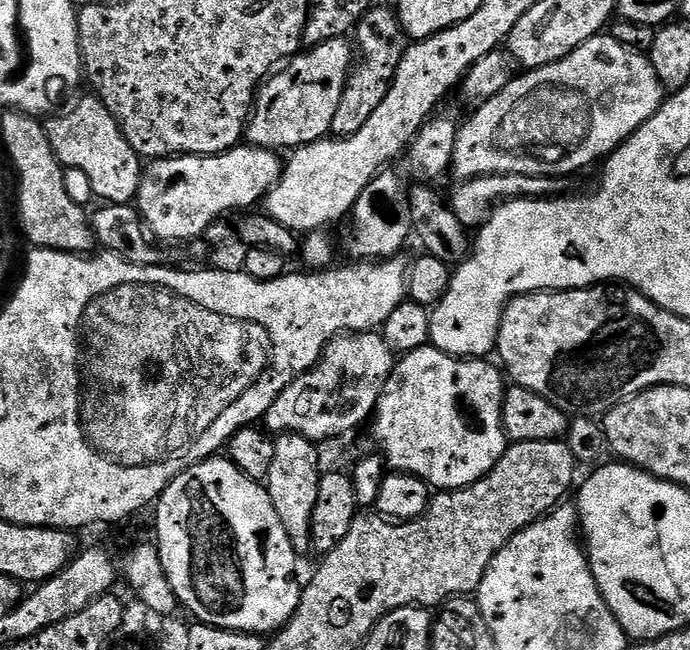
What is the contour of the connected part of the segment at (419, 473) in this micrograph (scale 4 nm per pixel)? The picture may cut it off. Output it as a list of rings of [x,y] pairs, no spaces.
[[[425,346],[405,352],[395,361],[392,376],[386,382],[384,392],[376,404],[376,410],[371,417],[372,436],[376,439],[379,455],[383,456],[385,465],[392,472],[409,472],[412,476],[422,478],[433,489],[455,490],[457,488],[469,488],[474,482],[478,482],[487,472],[492,472],[494,466],[504,457],[504,451],[510,447],[508,435],[504,433],[504,395],[506,393],[506,376],[495,363],[491,364],[488,358],[461,358],[459,356],[447,356],[444,352],[431,346]]]

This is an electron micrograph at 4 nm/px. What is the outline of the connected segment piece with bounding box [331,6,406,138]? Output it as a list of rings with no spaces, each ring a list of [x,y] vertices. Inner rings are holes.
[[[373,7],[372,11],[365,14],[356,25],[355,36],[358,66],[353,67],[348,85],[342,94],[342,102],[338,102],[338,110],[334,110],[331,135],[336,138],[358,134],[358,130],[362,130],[362,126],[370,122],[370,114],[374,114],[374,110],[382,106],[382,98],[386,98],[388,86],[396,76],[398,62],[402,62],[406,47],[404,27],[400,24],[400,17],[391,7]]]

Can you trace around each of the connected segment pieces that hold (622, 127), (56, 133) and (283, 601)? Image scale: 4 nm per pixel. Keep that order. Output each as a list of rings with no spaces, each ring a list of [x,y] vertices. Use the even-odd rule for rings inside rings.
[[[601,34],[590,38],[578,50],[571,52],[566,58],[562,58],[553,64],[547,64],[541,68],[533,68],[517,75],[508,85],[494,98],[490,98],[486,103],[479,105],[476,112],[463,124],[456,135],[456,145],[452,155],[451,171],[457,172],[460,180],[470,180],[474,176],[489,176],[490,174],[530,174],[531,176],[555,176],[557,178],[571,177],[571,172],[580,172],[583,168],[588,168],[592,163],[603,161],[619,144],[624,143],[628,137],[635,134],[647,120],[650,119],[660,105],[666,99],[666,89],[663,82],[658,78],[658,70],[654,70],[651,55],[635,52],[632,48],[622,46],[610,34]]]
[[[95,94],[87,95],[82,97],[69,112],[64,112],[61,116],[53,115],[47,121],[46,127],[50,146],[64,168],[82,170],[82,174],[86,174],[86,178],[90,178],[92,194],[97,201],[100,200],[104,204],[132,204],[140,189],[142,157],[132,149],[130,142],[126,142],[118,122],[112,117],[110,110],[106,110],[106,106],[100,101],[100,97]]]
[[[209,458],[175,476],[155,501],[155,508],[154,543],[160,549],[166,578],[177,601],[183,607],[185,604],[199,623],[231,632],[257,634],[275,634],[287,624],[302,591],[301,585],[296,585],[298,552],[290,538],[286,538],[286,530],[278,514],[274,514],[270,494],[261,481],[246,478],[246,474],[227,458]]]

